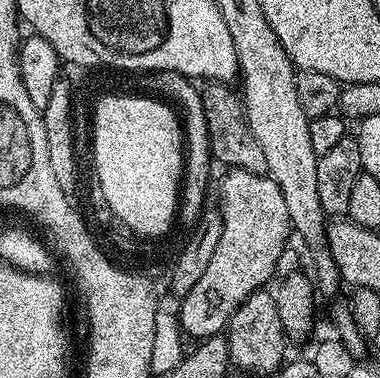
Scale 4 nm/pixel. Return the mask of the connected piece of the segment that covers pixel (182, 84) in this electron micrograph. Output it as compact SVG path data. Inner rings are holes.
M152 71L143 74L136 74L131 77L131 95L155 97L159 96L159 99L165 103L174 105L182 113L182 129L184 135L184 163L183 163L183 182L180 186L180 201L178 218L182 223L187 226L192 226L201 219L203 208L205 207L204 200L206 198L206 190L208 188L208 182L210 180L210 164L213 165L214 159L211 154L210 143L208 142L208 128L204 117L204 108L201 91L195 86L195 83L187 76L179 74L178 71Z

